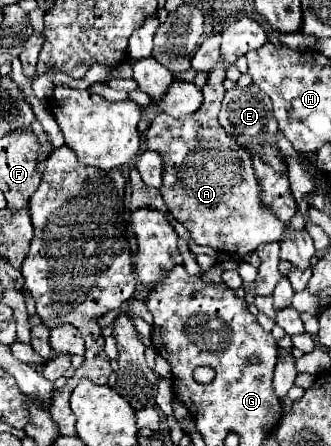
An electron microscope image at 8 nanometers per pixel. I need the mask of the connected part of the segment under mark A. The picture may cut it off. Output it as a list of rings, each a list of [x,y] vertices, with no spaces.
[[[242,17],[236,23],[230,23],[222,33],[222,59],[214,69],[210,69],[208,81],[200,89],[204,93],[204,103],[198,113],[178,119],[158,113],[146,131],[148,149],[158,151],[166,163],[160,193],[168,211],[190,231],[196,245],[208,245],[232,257],[242,257],[264,243],[280,241],[286,227],[260,203],[260,187],[254,179],[250,153],[238,147],[218,123],[226,69],[234,65],[240,55],[262,47],[266,41],[266,31],[254,19]]]

